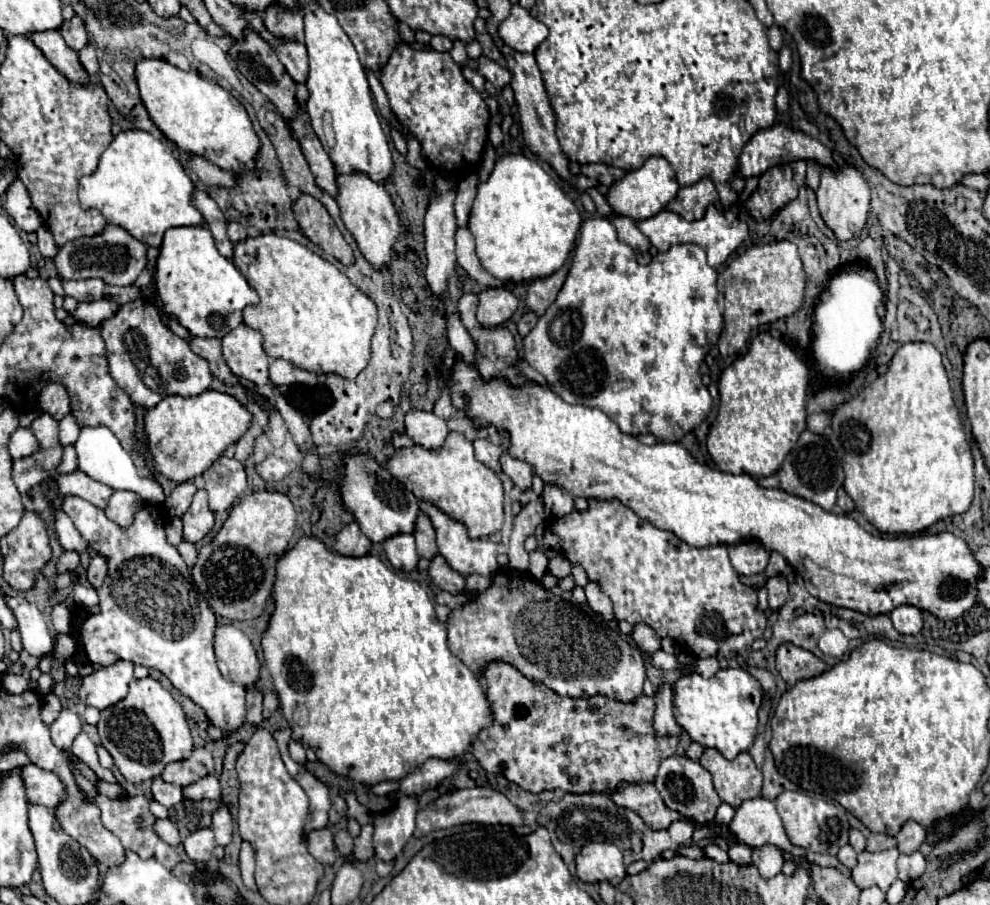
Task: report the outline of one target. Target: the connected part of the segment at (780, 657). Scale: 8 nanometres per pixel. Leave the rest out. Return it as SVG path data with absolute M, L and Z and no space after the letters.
M783 644L777 650L777 672L779 676L789 684L797 684L799 680L807 680L807 678L815 678L821 672L825 672L827 664L823 660L819 660L817 656L813 656L811 652L797 648L793 644Z

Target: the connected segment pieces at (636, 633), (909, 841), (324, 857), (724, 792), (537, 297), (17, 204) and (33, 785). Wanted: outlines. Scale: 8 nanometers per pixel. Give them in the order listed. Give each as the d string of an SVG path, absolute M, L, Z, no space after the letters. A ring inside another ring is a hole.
M635 624L631 638L643 652L655 652L661 648L661 638L655 634L655 630L647 624Z
M909 820L895 838L897 838L897 848L901 854L913 854L925 842L925 830L917 822Z
M323 828L321 832L309 832L307 834L309 852L315 860L319 860L323 866L333 866L337 860L337 850L333 842L331 828Z
M705 748L699 762L705 770L711 772L721 802L737 808L743 800L761 796L763 774L747 752L739 754L731 762L725 760L717 750Z
M565 264L565 268L557 270L553 276L545 278L545 280L533 280L529 286L527 286L527 298L525 298L525 304L527 304L527 310L537 314L537 316L543 316L543 312L553 304L553 300L557 298L563 282L565 282L565 276L567 276L567 270L569 270L569 264Z
M19 178L7 190L5 210L15 220L17 228L21 228L23 232L31 234L31 232L37 232L41 228L41 218L35 212L33 204L31 204L31 198L29 198L29 192Z
M35 764L25 766L25 788L29 802L43 804L51 810L55 810L67 796L63 780L57 774L43 770Z

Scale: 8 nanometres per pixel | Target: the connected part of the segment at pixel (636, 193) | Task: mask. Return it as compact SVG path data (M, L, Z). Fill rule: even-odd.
M649 158L639 170L627 172L625 180L617 180L617 184L609 188L607 200L617 214L627 216L631 220L645 220L649 216L655 216L671 200L675 200L677 192L679 192L679 184L671 164L665 158Z

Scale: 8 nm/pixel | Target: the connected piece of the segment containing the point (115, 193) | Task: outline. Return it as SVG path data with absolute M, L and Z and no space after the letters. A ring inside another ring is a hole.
M127 130L113 138L111 146L101 154L97 172L81 178L81 208L97 208L109 224L125 228L131 236L147 246L161 246L167 228L201 226L201 212L191 204L195 182L187 174L169 146L143 130Z

